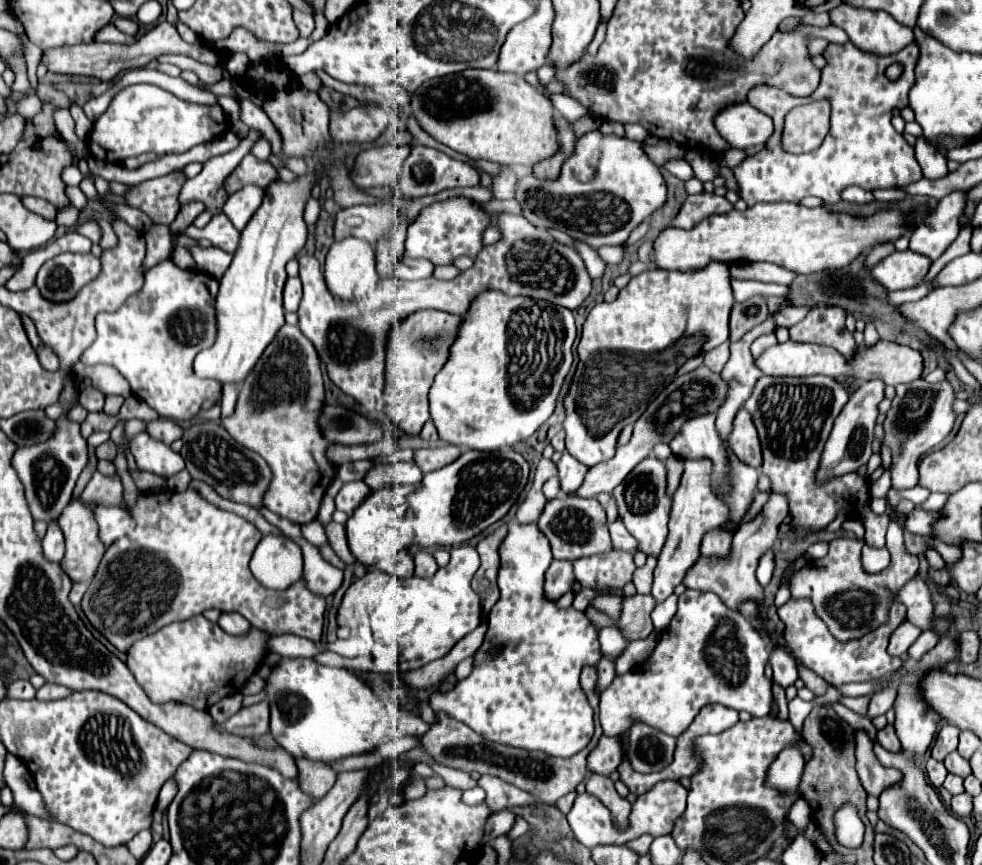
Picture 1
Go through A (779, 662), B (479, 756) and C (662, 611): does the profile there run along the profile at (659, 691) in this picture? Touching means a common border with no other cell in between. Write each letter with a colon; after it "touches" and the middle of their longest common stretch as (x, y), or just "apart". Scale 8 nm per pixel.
A: touches (769, 654)
B: touches (598, 715)
C: touches (673, 615)

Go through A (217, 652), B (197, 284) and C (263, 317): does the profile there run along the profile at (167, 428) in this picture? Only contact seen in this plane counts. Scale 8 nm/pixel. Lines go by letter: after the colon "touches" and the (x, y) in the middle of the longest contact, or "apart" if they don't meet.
A: apart
B: touches (169, 418)
C: apart

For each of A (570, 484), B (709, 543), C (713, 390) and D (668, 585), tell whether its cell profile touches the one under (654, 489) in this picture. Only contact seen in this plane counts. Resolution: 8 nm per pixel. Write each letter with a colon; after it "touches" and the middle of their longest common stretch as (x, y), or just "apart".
A: apart
B: apart
C: touches (631, 471)
D: touches (667, 527)

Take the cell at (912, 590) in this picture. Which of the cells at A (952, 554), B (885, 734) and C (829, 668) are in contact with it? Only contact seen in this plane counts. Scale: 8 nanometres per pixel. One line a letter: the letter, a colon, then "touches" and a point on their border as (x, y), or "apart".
A: apart
B: apart
C: touches (904, 607)

